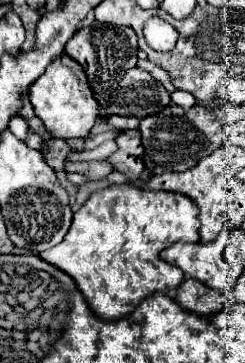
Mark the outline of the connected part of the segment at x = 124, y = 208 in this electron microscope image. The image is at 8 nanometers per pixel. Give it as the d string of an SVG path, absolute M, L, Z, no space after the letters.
M112 185L90 195L74 213L64 241L40 253L40 259L76 281L94 315L104 321L118 321L130 315L142 299L158 291L170 293L184 281L180 269L160 261L160 251L178 241L200 241L198 227L198 209L188 197L142 191L132 185Z

